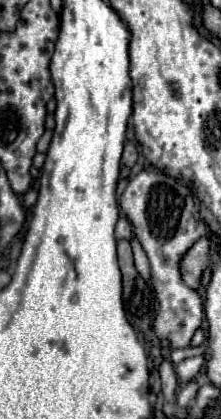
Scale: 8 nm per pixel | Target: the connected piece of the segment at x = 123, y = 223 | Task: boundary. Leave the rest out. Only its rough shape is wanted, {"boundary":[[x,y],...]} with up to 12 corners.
{"boundary":[[126,217],[118,219],[116,239],[132,239],[132,225]]}

